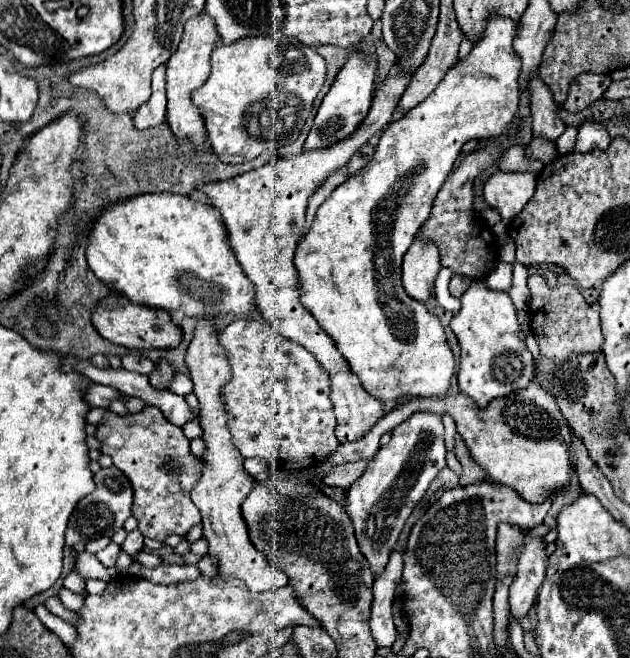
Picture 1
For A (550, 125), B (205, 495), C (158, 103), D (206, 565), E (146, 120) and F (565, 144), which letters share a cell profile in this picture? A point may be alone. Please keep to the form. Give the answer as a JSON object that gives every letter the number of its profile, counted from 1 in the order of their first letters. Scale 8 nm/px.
{"A":1,"B":2,"C":3,"D":4,"E":3,"F":5}

